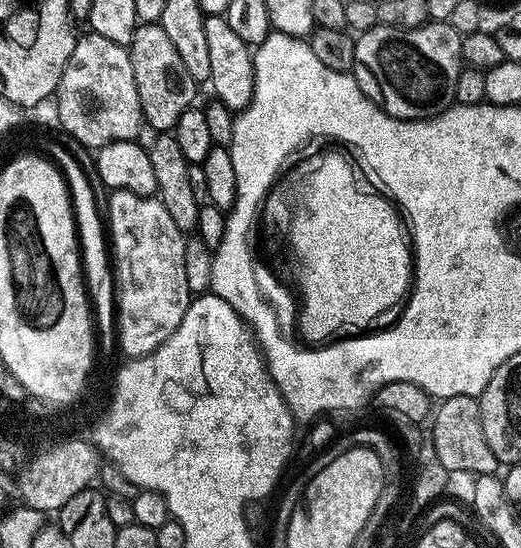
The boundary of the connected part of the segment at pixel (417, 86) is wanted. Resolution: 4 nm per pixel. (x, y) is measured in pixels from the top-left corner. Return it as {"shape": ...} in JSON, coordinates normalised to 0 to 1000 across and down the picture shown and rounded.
{"shape":[[[820,38],[806,49],[718,47],[681,69],[683,117],[676,135],[691,162],[716,188],[762,217],[829,217],[875,188],[875,148],[883,148],[887,64],[862,38]]]}

